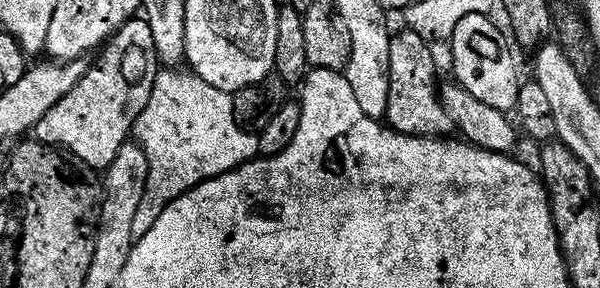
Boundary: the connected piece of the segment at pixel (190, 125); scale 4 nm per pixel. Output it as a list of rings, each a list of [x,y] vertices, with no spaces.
[[[183,70],[160,71],[153,94],[133,129],[134,139],[149,162],[145,198],[141,198],[141,206],[137,206],[137,215],[133,217],[135,241],[153,230],[153,222],[177,198],[206,180],[250,164],[260,155],[258,135],[246,132],[237,122],[232,93],[209,86],[209,82],[190,71],[179,71]]]

